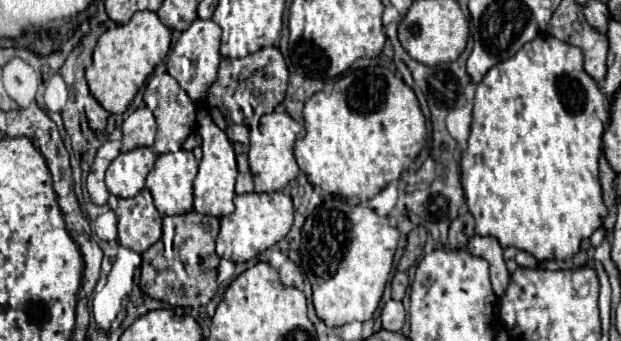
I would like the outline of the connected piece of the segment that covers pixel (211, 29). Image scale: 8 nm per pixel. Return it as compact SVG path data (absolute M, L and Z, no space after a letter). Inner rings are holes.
M196 19L178 39L176 47L172 49L168 57L168 73L180 83L180 87L188 93L192 101L204 101L208 95L208 89L212 81L216 81L220 65L220 25L216 25L212 19Z

